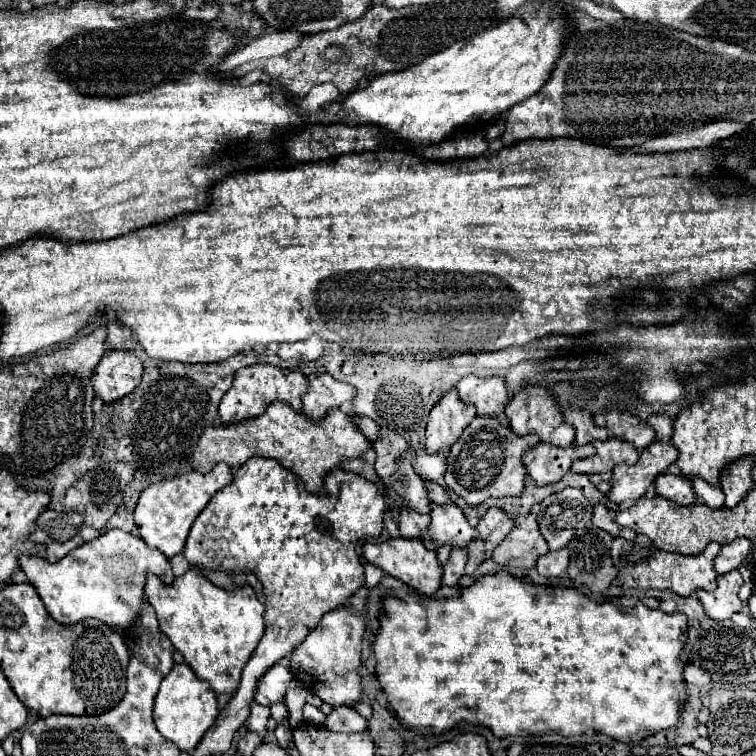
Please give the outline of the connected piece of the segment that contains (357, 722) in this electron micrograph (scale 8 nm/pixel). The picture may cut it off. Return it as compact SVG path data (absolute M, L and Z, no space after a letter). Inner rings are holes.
M340 706L340 708L334 708L328 716L326 716L326 722L324 722L324 728L330 730L330 732L346 732L346 734L352 734L352 732L364 732L368 726L368 720L364 720L354 708L350 706Z

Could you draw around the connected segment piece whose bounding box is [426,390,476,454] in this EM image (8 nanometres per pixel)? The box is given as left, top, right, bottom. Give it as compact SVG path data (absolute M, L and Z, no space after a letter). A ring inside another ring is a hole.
M450 390L446 398L442 398L430 410L426 426L426 452L434 454L442 448L450 448L462 434L462 430L468 426L474 414L474 406L464 404L458 398L458 392Z

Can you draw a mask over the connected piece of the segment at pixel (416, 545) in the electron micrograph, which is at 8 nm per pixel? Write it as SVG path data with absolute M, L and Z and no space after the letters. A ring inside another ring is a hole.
M398 536L398 538L388 538L382 544L368 542L368 544L364 544L362 552L364 552L364 558L370 564L382 568L384 572L388 572L390 576L402 580L406 586L414 588L416 592L420 592L424 596L432 596L442 586L442 582L440 582L442 564L436 558L436 550L428 550L422 544L420 538L402 538L402 536Z

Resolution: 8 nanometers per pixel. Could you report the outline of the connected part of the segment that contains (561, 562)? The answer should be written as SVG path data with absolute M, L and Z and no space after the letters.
M560 548L556 552L548 552L546 556L538 558L536 570L540 576L552 578L552 576L562 576L568 568L568 548Z

